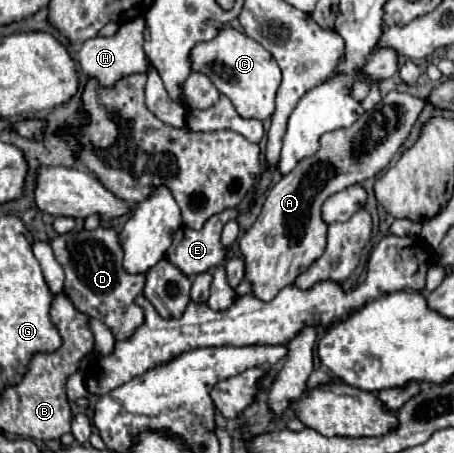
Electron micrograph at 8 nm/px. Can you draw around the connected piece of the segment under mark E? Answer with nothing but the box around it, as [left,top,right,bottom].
[167,208,239,276]

